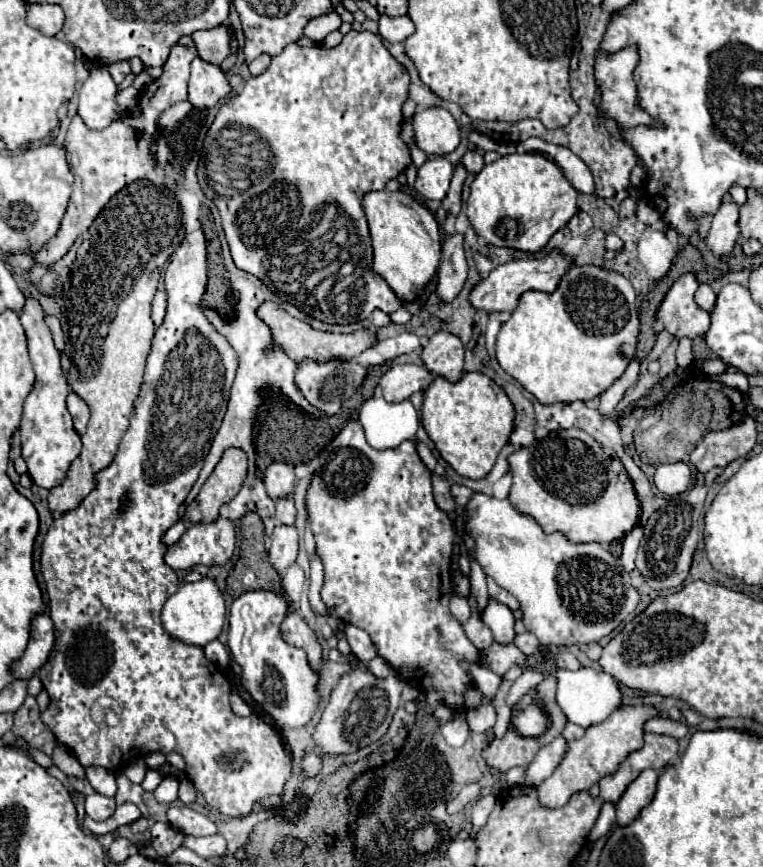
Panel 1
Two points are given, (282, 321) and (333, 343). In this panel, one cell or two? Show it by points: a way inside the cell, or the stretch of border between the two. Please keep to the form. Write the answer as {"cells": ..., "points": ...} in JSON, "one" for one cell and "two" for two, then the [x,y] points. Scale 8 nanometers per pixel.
{"cells":"one","points":[[307,336]]}

